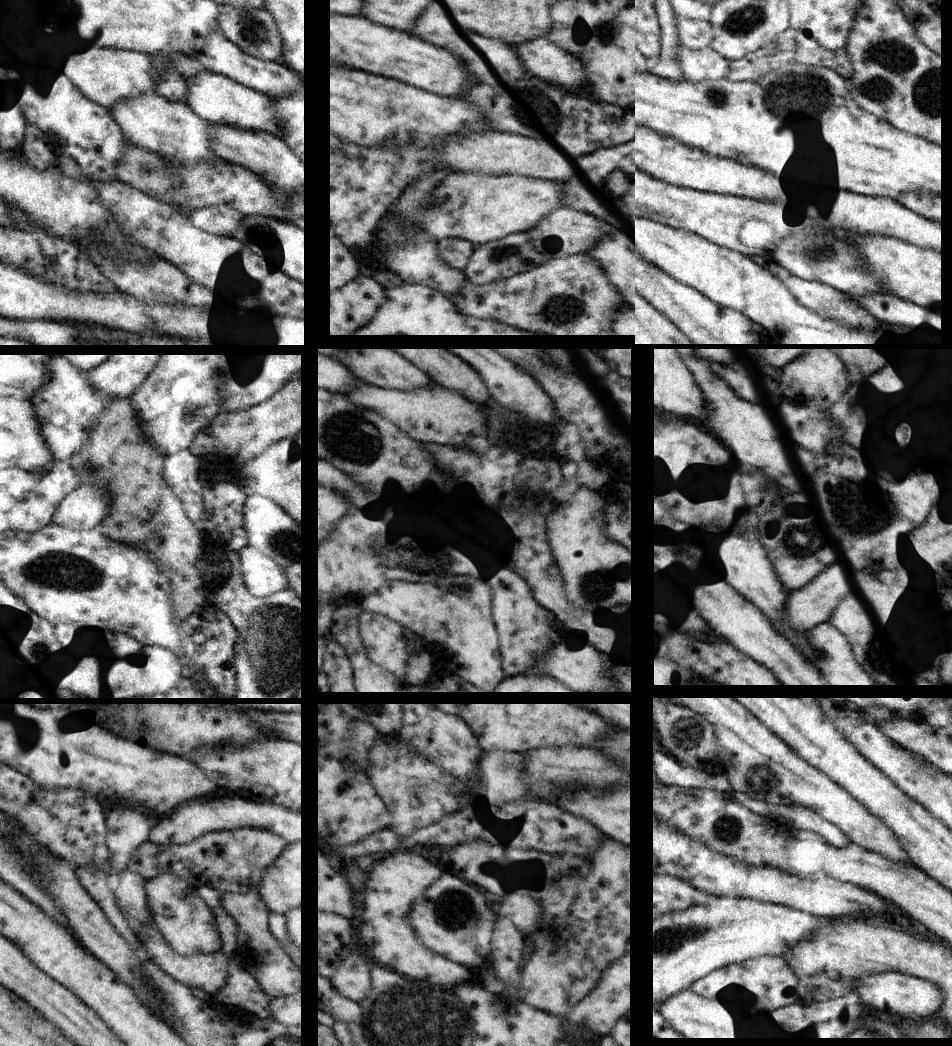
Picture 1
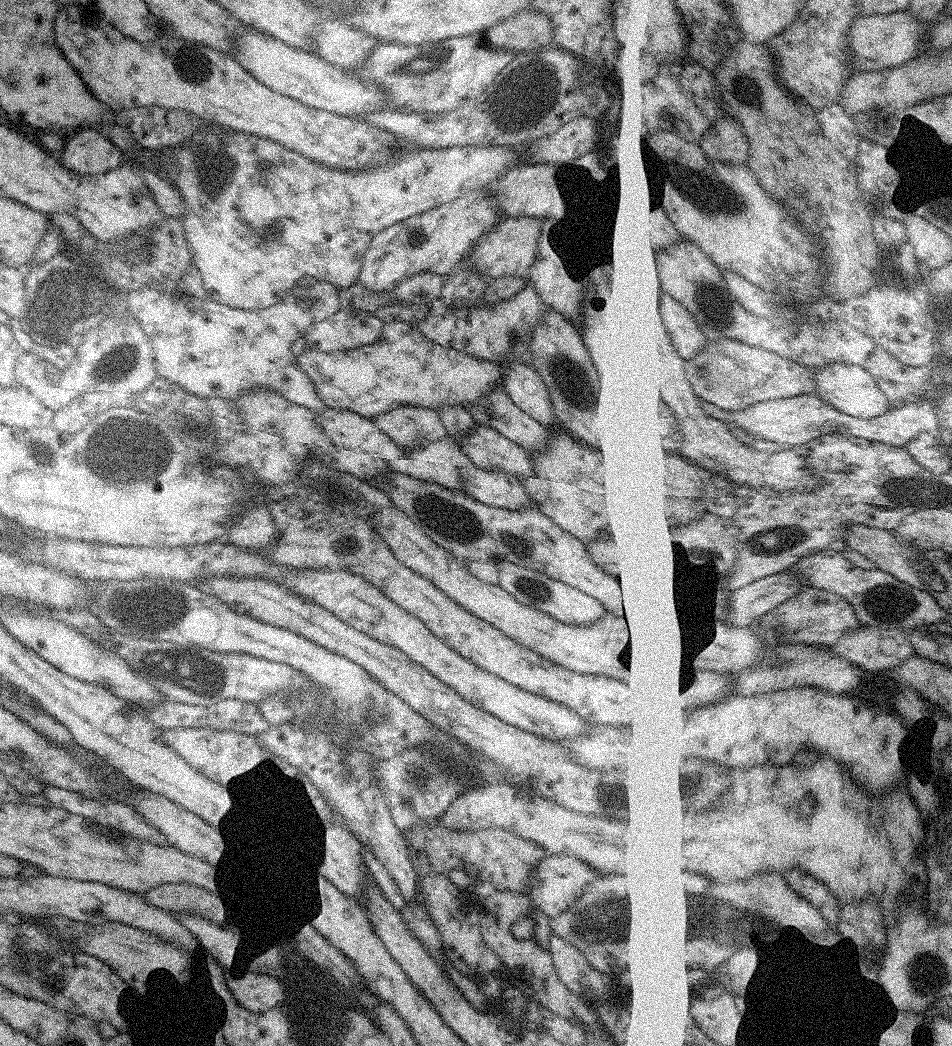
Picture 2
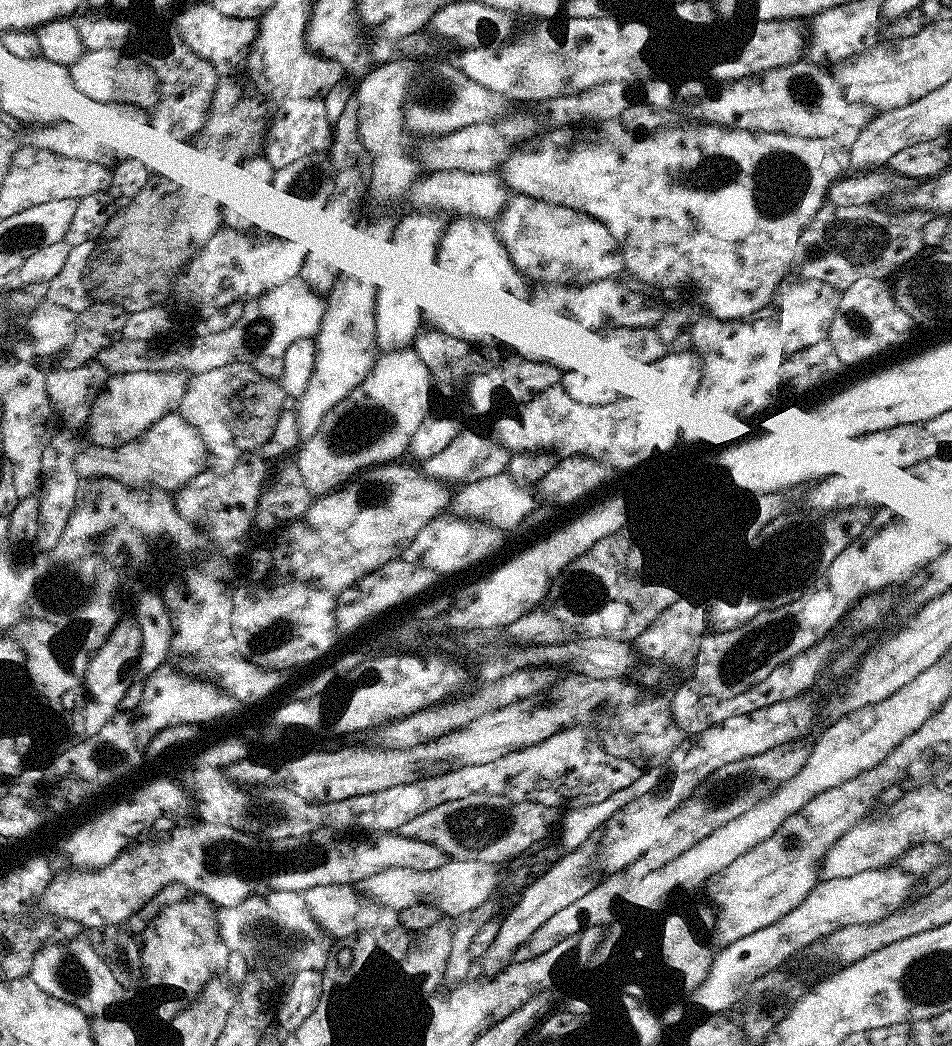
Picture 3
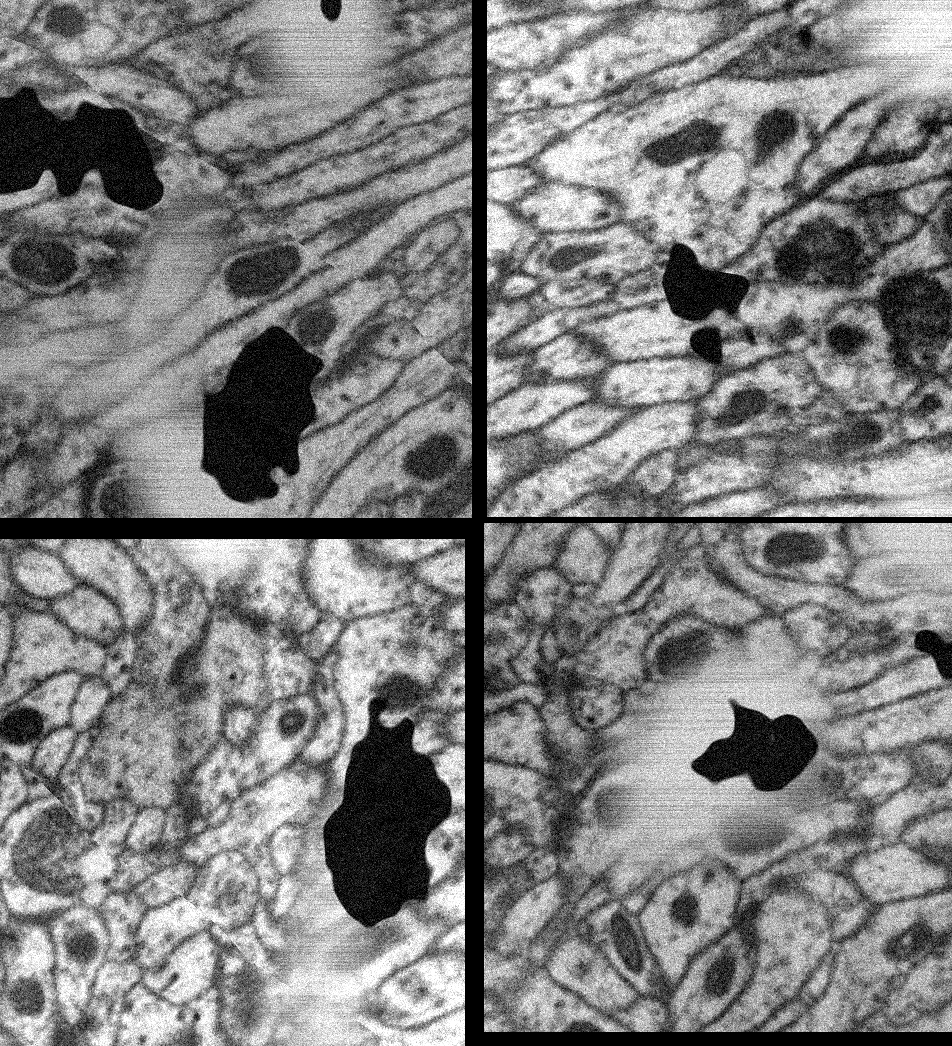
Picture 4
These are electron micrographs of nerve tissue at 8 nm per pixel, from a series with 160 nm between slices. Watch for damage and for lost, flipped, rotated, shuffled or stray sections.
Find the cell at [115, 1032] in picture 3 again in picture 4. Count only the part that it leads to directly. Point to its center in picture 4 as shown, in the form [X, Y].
[648, 1018]

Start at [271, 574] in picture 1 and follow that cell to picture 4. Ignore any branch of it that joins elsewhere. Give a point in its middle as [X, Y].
[57, 750]

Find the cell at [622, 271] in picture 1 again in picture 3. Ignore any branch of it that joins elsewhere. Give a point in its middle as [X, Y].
[400, 305]

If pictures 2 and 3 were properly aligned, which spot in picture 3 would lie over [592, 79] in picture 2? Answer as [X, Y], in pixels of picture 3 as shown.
[356, 98]

